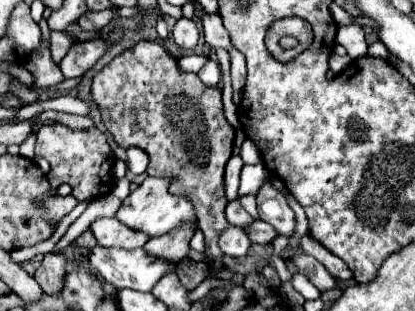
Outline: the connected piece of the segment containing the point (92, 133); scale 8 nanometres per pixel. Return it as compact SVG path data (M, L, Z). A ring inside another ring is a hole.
M43 123L41 129L37 131L35 155L45 157L51 163L51 171L47 175L51 189L55 191L61 183L69 183L73 187L73 197L77 201L105 195L111 189L111 185L115 185L115 179L111 177L115 155L109 149L105 135L97 127L71 129L61 123L51 123L51 125Z

